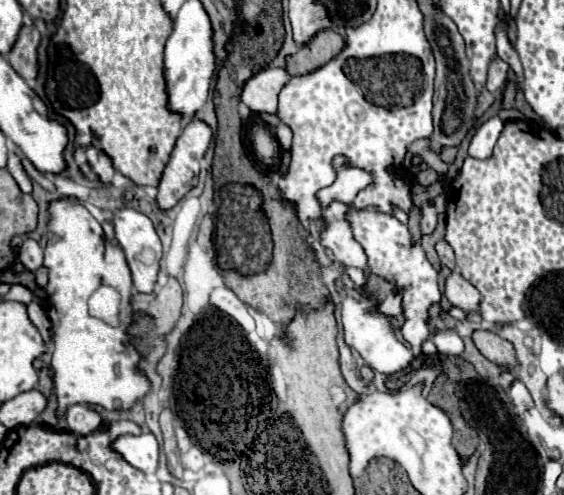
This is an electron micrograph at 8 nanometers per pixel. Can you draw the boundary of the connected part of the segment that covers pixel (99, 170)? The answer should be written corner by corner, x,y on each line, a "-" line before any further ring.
88,147
86,149
86,157
88,157
88,165
92,167
92,173
102,181
102,183
110,183
114,177
114,167
112,161
108,159
108,155
104,155
100,149
96,147

